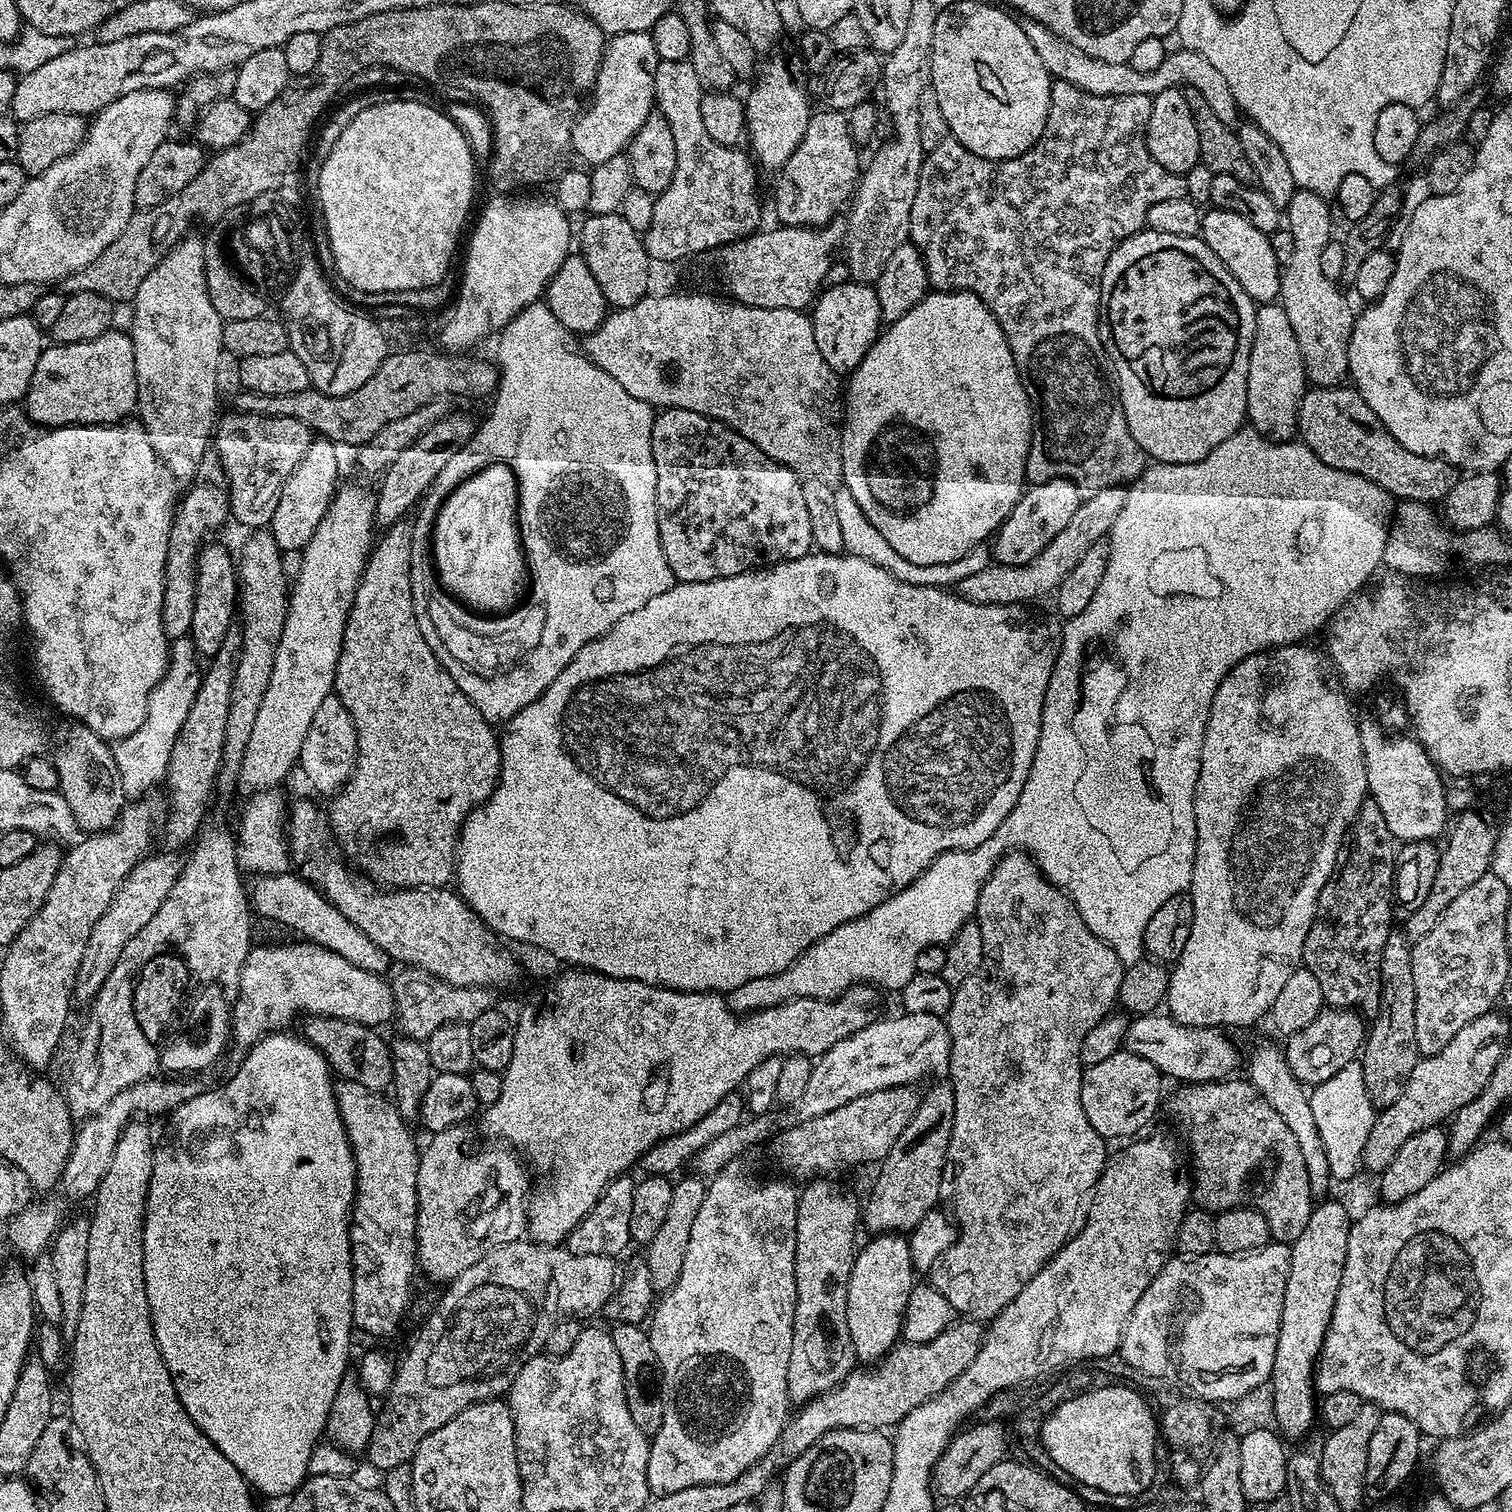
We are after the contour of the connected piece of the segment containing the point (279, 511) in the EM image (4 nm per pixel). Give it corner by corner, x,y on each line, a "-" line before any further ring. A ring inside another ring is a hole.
312,439
306,454
302,454
302,462
294,466
290,478
286,478
286,482
280,487
278,506
274,506
270,531
281,553
299,553
306,546
306,542
314,538
314,530
318,528
318,522
322,522
332,497
335,496
337,487
341,483
340,456
336,452
339,452
337,445
331,440

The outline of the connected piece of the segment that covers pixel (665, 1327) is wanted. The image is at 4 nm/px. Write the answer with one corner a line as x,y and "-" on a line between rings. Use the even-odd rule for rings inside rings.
733,1162
725,1166
707,1181
702,1206
694,1217
694,1226
690,1230
690,1243
686,1245
686,1258
682,1262
682,1274
670,1291
659,1297
658,1303
650,1313
650,1323
646,1331
654,1354
658,1354
662,1383
662,1426
658,1426
656,1435
651,1437
648,1449
648,1469
646,1478
653,1493
686,1490
686,1486
703,1484
721,1484
738,1478
754,1462
758,1462
778,1442
784,1425
790,1419
790,1401
788,1398
788,1367
790,1366
790,1346
794,1334
794,1306
796,1305
796,1279
794,1278
794,1250
796,1249
796,1201
798,1192
787,1179
759,1180
756,1176
744,1172
743,1163

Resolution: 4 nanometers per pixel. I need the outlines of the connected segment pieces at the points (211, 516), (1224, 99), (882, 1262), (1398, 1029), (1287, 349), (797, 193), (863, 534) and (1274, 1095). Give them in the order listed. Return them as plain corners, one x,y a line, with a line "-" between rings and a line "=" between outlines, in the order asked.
209,450
198,462
198,470
192,475
192,483
187,485
185,496
181,495
178,507
170,526
170,542
166,546
166,570
164,571
164,589
162,590
162,630
167,634
169,641
177,640
189,635
194,622
194,586
196,585
196,555
204,547
211,532
216,532
224,523
229,523
228,510
228,479
222,470
222,462
215,451
=
1025,19
1023,21
1026,38
1030,38
1030,46
1038,58
1042,58
1042,66
1046,66
1048,75
1056,80
1065,80
1074,86
1078,86
1084,92
1098,94
1099,96
1134,96
1137,98
1151,98
1162,94
1162,90
1184,85
1196,88
1202,98
1206,98
1210,105
1210,111
1222,121
1232,126
1237,123
1236,116
1241,115
1236,104
1234,94
1230,94
1230,86
1226,83
1226,77
1215,68
1202,54
1192,52
1189,48
1180,48
1176,52
1169,51
1164,60
1155,70
1143,72
1134,70
1134,66
1127,64
1115,64
1098,58
1090,58
1082,50
1078,50
1070,42
1066,42
1061,36
1055,36
1045,24
1039,24
1036,20
=
876,1234
871,1237
872,1241
868,1245
861,1247
856,1253
856,1261
852,1264
850,1270
850,1282
848,1283
848,1293
846,1294
846,1326
850,1326
850,1342
856,1351
857,1361
864,1366
872,1366
887,1356
891,1348
895,1348
898,1341
901,1339
904,1330
904,1311
906,1310
906,1302
910,1298
914,1287
914,1269
912,1266
912,1259
910,1258
910,1246
907,1239
900,1234
=
1393,930
1386,938
1385,949
1382,950
1380,1008
1367,1029
1362,1055
1359,1057
1366,1091
1377,1110
1398,1102
1402,1090
1406,1090
1406,1082
1410,1082
1410,1074
1417,1060
1421,1059
1414,1038
1415,1005
1412,944
1403,931
=
1279,302
1262,304
1257,307
1254,318
1254,342
1250,346
1250,366
1246,378
1246,406
1248,407
1247,423
1255,428
1267,440
1288,442
1297,435
1296,419
1300,409
1300,399
1309,383
1304,373
1302,350
1298,350
1298,338
1294,338
1294,329
1290,327
1290,317
=
813,111
808,118
806,134
802,134
802,142
790,154
786,163
779,165
780,177
776,180
776,216
781,225
789,228
823,228
825,224
837,219
836,211
851,201
862,171
862,160
858,153
858,145
850,134
848,117
843,112
=
837,487
834,491
834,511
838,514
838,523
842,529
842,542
844,543
844,552
849,556
866,558
866,562
874,562
882,570
894,574
902,582
910,582
914,586
934,586
935,588
948,588
962,582
962,578
970,578
970,574
978,574
978,570
987,568
990,563
990,552
987,547
971,548
965,556
958,558
954,562
945,564
935,564
934,566
918,566
914,562
906,562
874,526
870,526
870,518
862,514
862,506
854,502
854,494
846,487
=
1272,1044
1254,1045
1252,1053
1249,1056
1247,1053
1246,1068
1247,1064
1246,1079
1248,1083
1260,1091
1262,1098
1266,1098
1266,1102
1270,1102
1270,1106
1274,1106
1274,1110
1278,1110
1278,1114
1282,1114
1282,1122
1286,1122
1286,1126
1290,1126
1290,1134
1294,1134
1294,1138
1298,1142
1298,1150
1302,1150
1302,1162
1306,1162
1306,1178
1310,1178
1313,1197
1323,1197
1328,1183
1332,1184
1334,1179
1330,1163
1327,1162
1326,1148
1323,1146
1321,1135
1318,1134
1317,1123
1314,1122
1309,1093
1306,1091
1305,1085
1296,1081
1287,1060
1284,1059
1283,1051

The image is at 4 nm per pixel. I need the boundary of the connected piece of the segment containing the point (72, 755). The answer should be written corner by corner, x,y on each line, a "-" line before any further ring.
68,722
50,752
50,759
60,779
58,791
66,798
77,829
95,834
116,827
120,812
126,807
126,797
109,741
101,739
85,724

